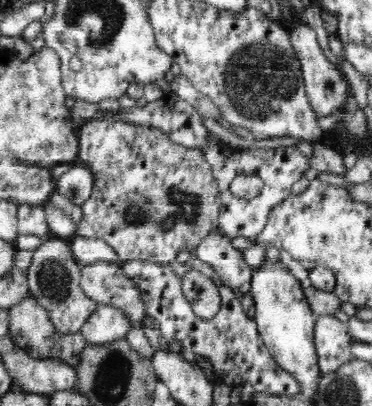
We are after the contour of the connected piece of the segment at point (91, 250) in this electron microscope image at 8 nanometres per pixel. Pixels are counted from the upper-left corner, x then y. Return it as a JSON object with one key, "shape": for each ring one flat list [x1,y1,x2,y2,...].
{"shape":[[76,236,74,239,68,240,68,243,71,243,75,261,81,267,92,265,98,261,117,266,122,265,118,254,110,248,110,245,100,239]]}

